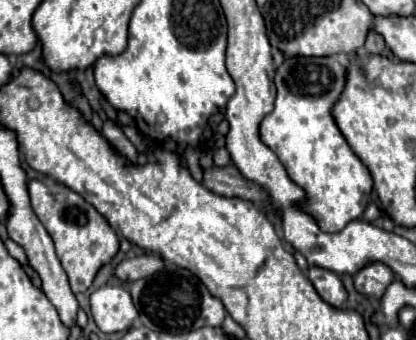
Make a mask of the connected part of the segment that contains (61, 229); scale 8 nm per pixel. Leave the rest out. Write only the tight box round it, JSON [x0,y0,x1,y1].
[28,180,118,292]

